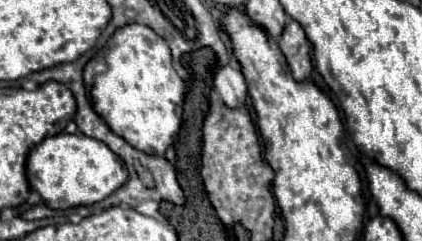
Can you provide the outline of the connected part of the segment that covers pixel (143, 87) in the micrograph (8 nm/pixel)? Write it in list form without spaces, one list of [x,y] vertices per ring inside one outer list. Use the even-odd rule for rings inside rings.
[[[139,23],[119,27],[107,45],[85,65],[83,81],[93,109],[113,133],[139,151],[165,155],[181,125],[185,83],[171,67],[169,45],[153,29]]]

